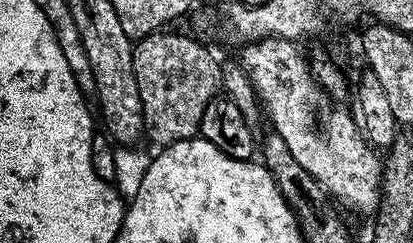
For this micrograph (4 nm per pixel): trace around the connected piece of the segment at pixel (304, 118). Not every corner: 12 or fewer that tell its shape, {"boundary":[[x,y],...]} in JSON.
{"boundary":[[300,45],[237,60],[270,127],[332,201],[370,217],[383,165],[353,116],[315,125],[321,89]]}

